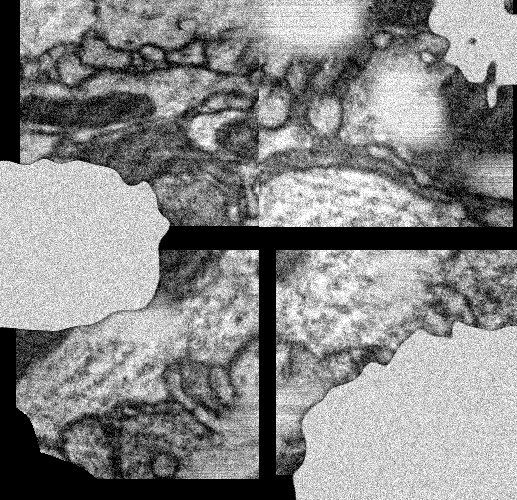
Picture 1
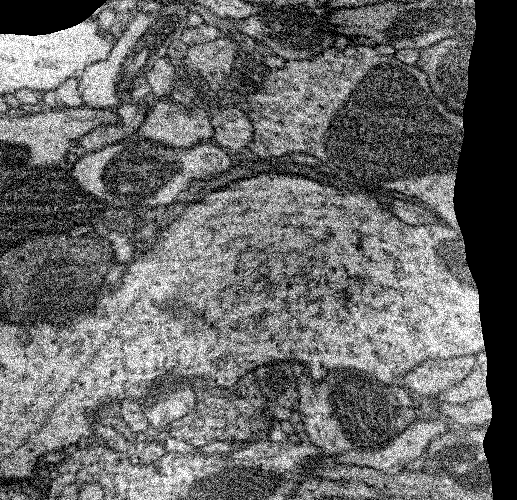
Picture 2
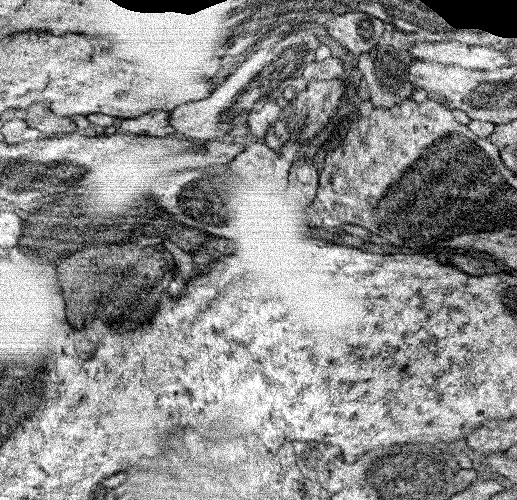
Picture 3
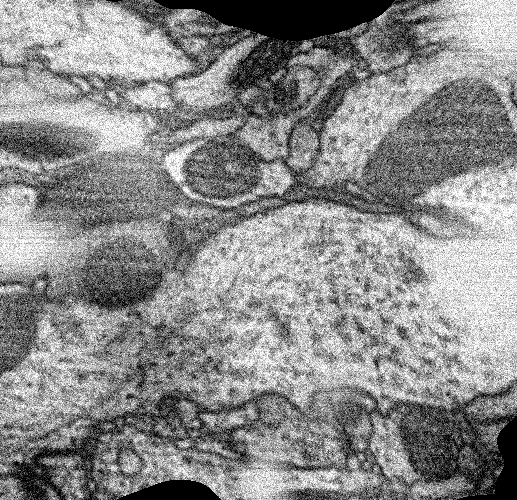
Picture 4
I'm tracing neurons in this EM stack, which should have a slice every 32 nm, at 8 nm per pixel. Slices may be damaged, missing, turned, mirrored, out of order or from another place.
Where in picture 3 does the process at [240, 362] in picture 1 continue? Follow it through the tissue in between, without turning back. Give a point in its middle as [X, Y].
[226, 453]

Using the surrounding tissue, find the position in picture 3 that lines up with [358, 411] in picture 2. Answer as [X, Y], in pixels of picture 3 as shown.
[403, 478]

